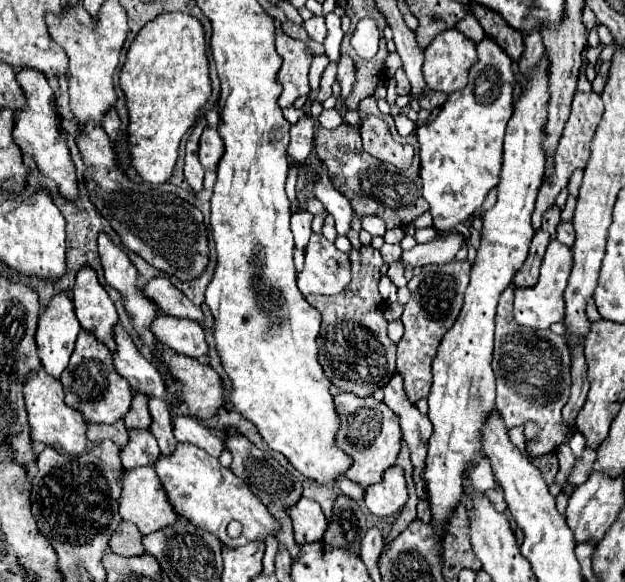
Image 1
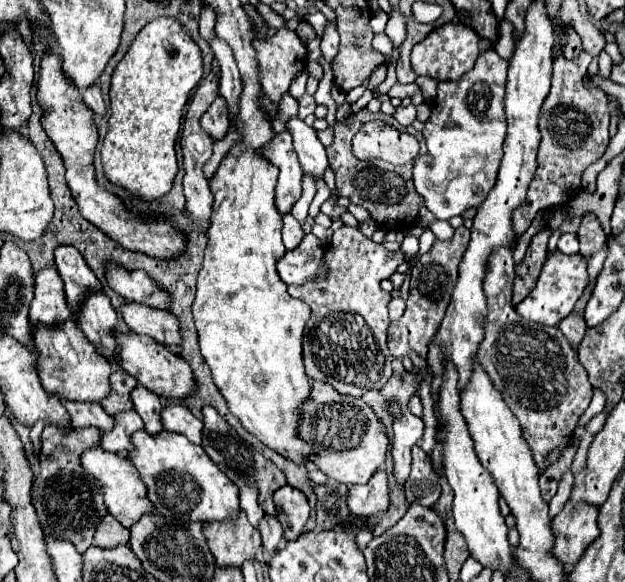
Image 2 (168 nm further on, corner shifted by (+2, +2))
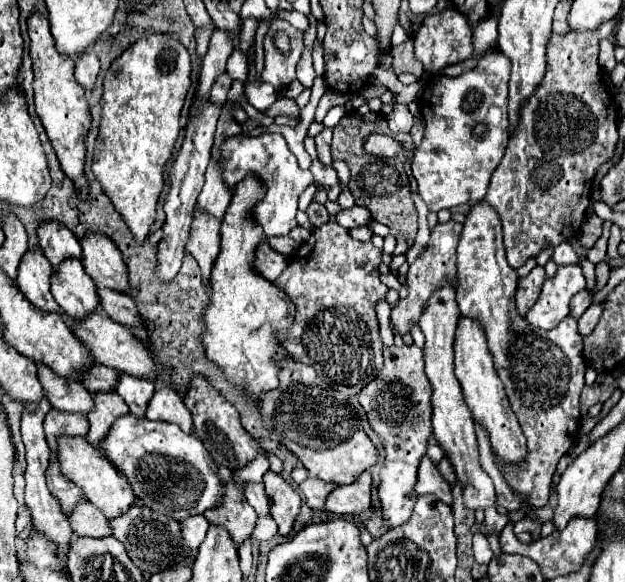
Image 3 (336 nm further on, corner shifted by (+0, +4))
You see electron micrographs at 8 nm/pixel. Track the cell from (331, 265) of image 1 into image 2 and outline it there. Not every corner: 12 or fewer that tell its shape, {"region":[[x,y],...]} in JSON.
{"region":[[305,235],[301,245],[277,261],[287,285],[325,275],[325,243]]}

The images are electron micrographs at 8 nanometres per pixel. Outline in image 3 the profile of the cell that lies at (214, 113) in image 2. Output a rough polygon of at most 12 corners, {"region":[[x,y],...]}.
{"region":[[219,77],[211,89],[211,101],[223,105],[231,89],[231,77]]}

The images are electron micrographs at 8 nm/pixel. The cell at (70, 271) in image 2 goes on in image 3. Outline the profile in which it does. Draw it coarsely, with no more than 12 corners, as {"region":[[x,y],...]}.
{"region":[[55,221],[39,229],[39,245],[55,269],[83,259],[77,237]]}

